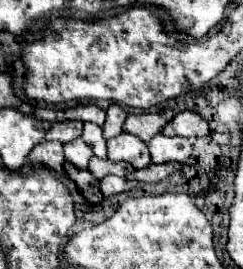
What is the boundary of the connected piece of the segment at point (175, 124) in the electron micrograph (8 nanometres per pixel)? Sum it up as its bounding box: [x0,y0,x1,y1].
[161,112,209,138]

